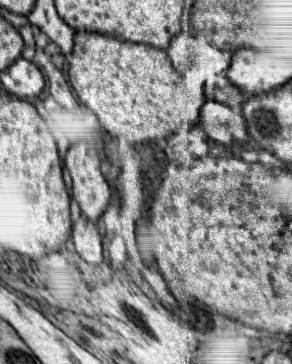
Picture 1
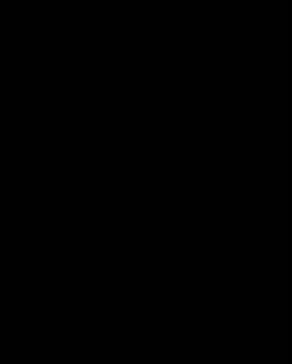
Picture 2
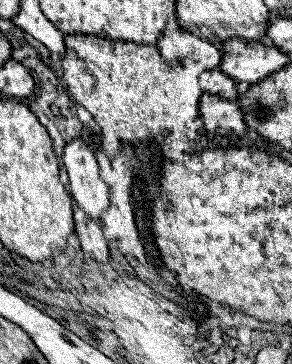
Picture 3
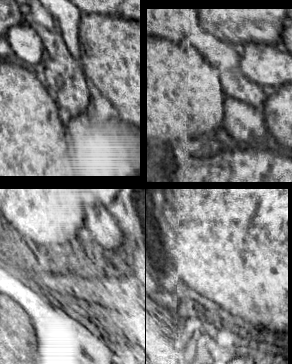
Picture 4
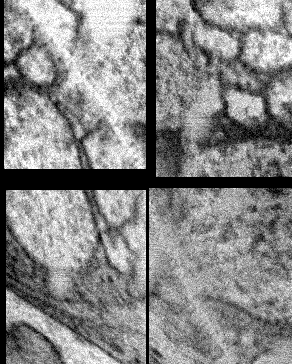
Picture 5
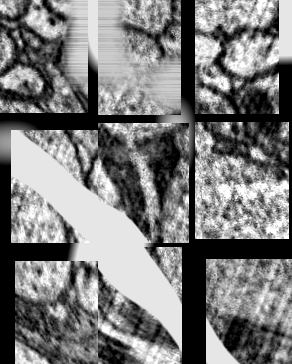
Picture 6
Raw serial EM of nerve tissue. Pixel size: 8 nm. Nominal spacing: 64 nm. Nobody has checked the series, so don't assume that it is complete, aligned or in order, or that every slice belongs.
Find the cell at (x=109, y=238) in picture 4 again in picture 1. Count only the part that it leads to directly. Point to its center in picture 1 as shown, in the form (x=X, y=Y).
(x=89, y=244)

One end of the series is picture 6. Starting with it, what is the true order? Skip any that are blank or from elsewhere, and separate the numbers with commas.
6, 1, 3, 5, 4

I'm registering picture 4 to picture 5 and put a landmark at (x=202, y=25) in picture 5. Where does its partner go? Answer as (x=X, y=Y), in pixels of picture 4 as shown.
(x=202, y=33)

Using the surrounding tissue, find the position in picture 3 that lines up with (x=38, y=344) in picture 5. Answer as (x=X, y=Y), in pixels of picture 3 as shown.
(x=21, y=333)

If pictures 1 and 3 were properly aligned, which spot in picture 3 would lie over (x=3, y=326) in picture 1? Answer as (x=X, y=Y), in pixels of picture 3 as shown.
(x=6, y=329)

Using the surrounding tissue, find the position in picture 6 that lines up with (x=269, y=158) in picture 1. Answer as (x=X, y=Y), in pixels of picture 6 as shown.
(x=273, y=156)

